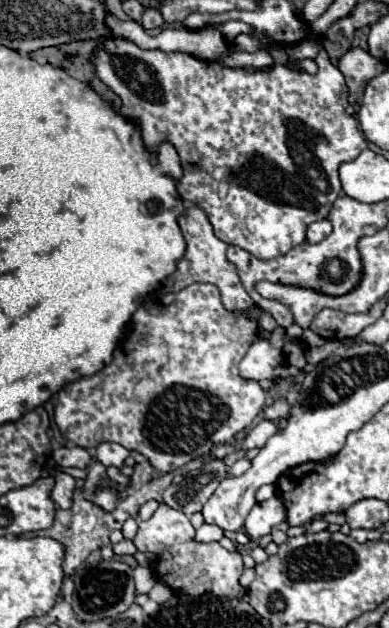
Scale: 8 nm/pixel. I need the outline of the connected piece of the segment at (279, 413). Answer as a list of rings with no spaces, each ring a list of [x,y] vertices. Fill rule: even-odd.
[[[279,399],[279,401],[275,401],[271,407],[265,409],[265,417],[277,421],[279,427],[285,427],[285,423],[287,423],[287,413],[289,413],[289,405],[287,405],[285,399]]]

